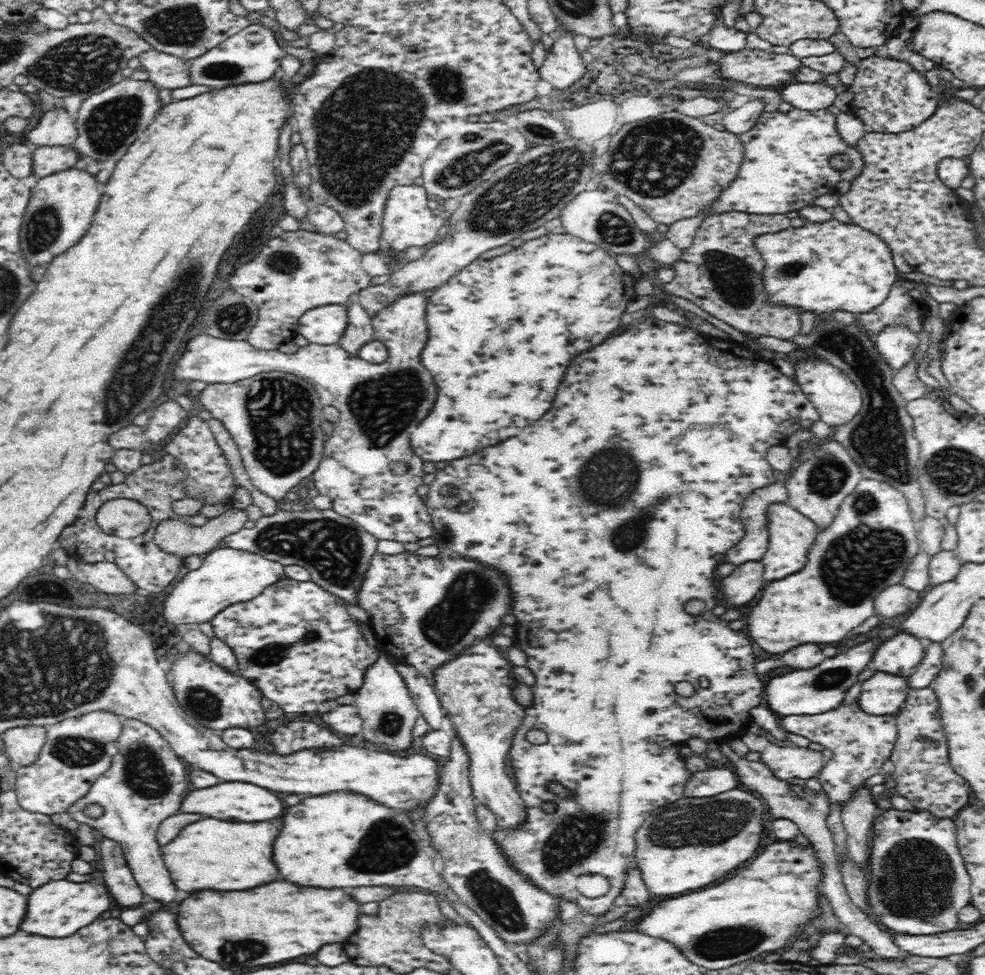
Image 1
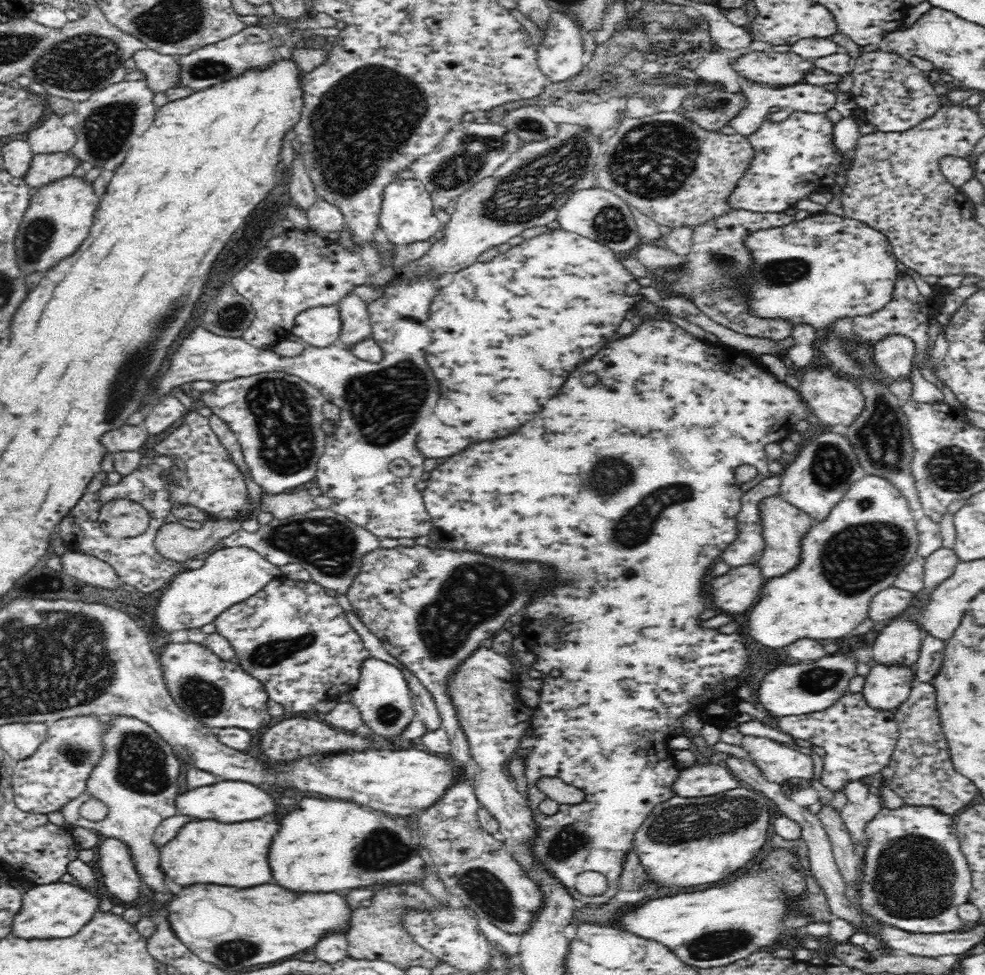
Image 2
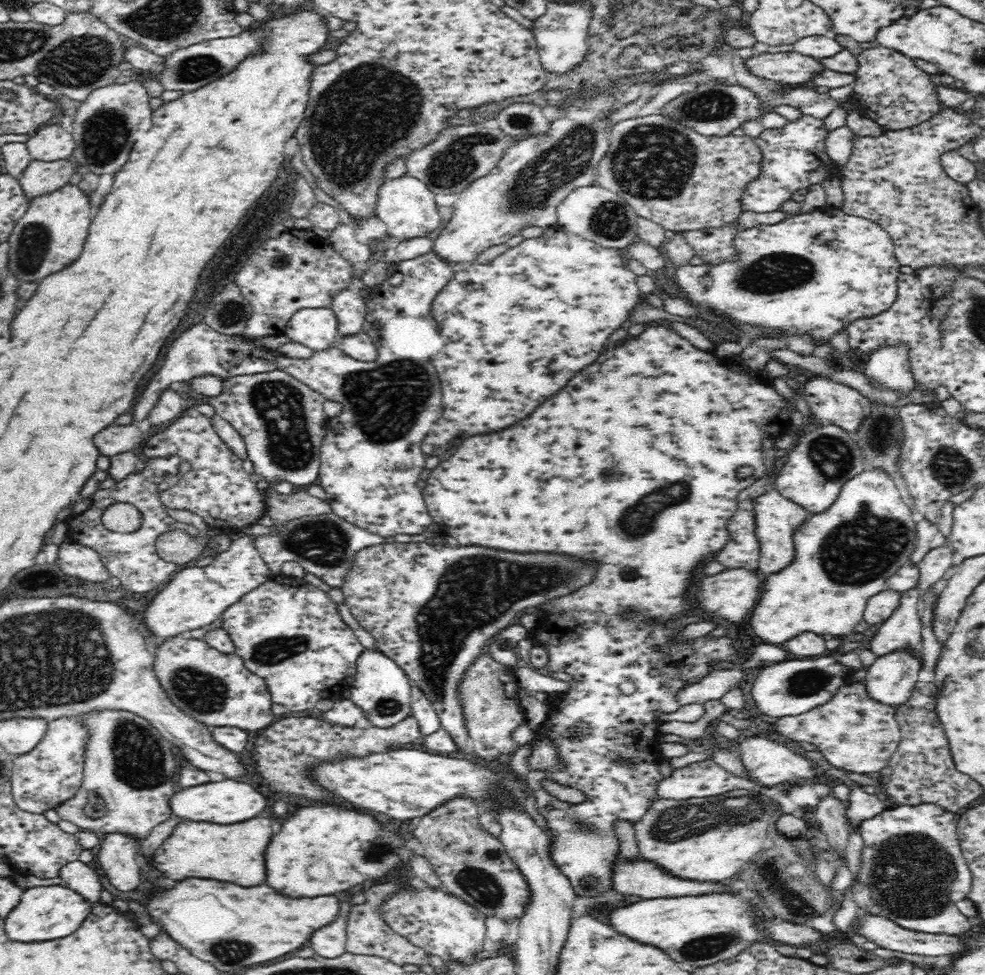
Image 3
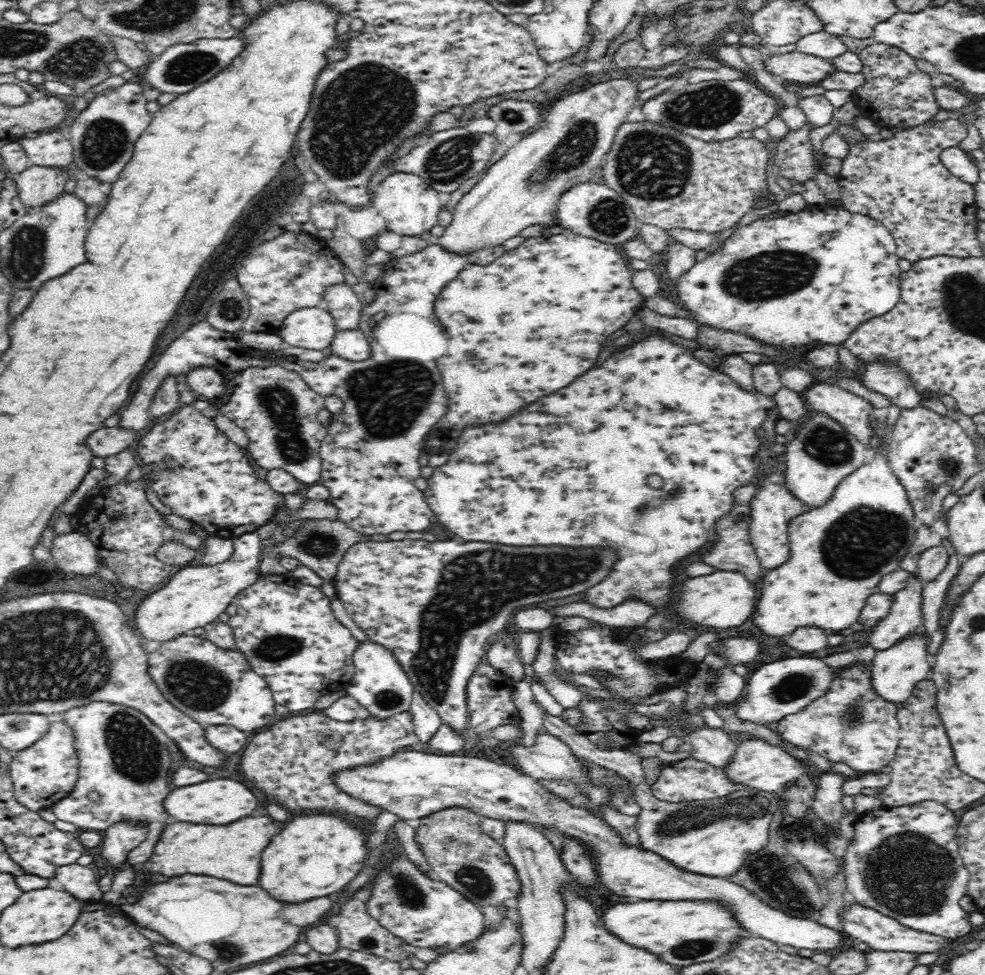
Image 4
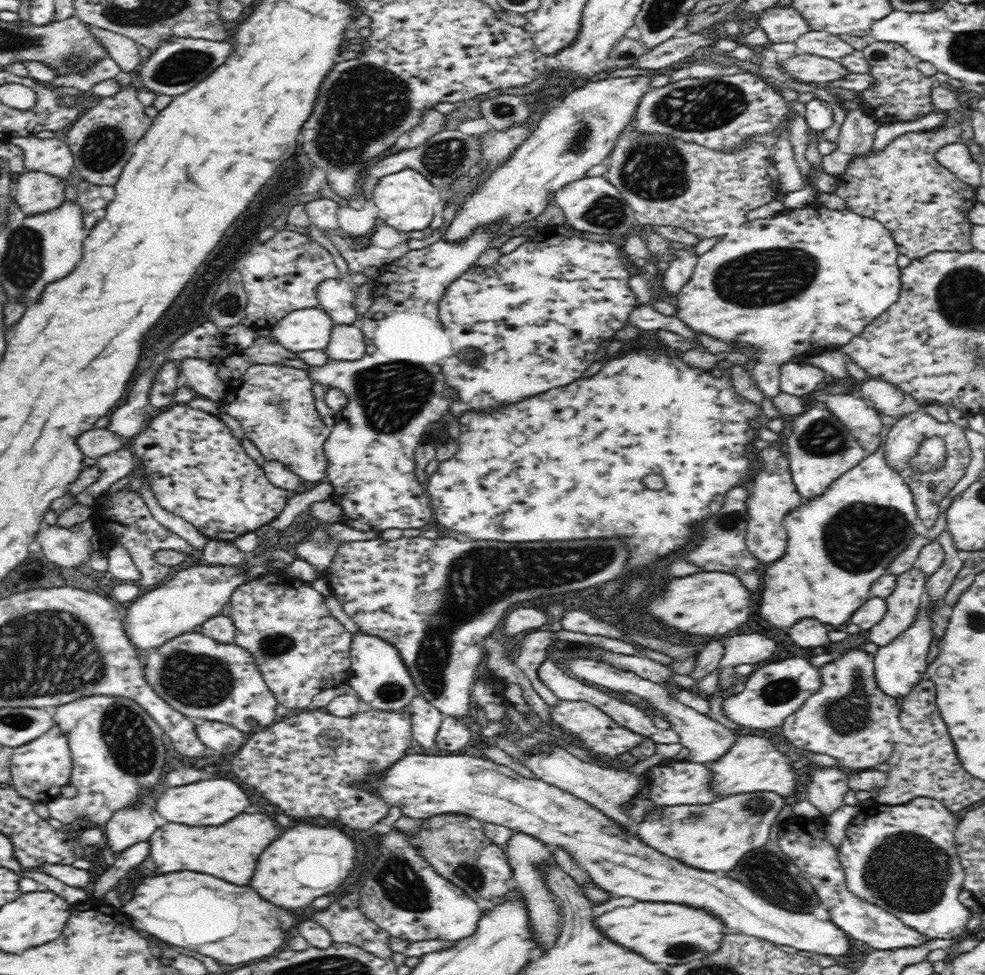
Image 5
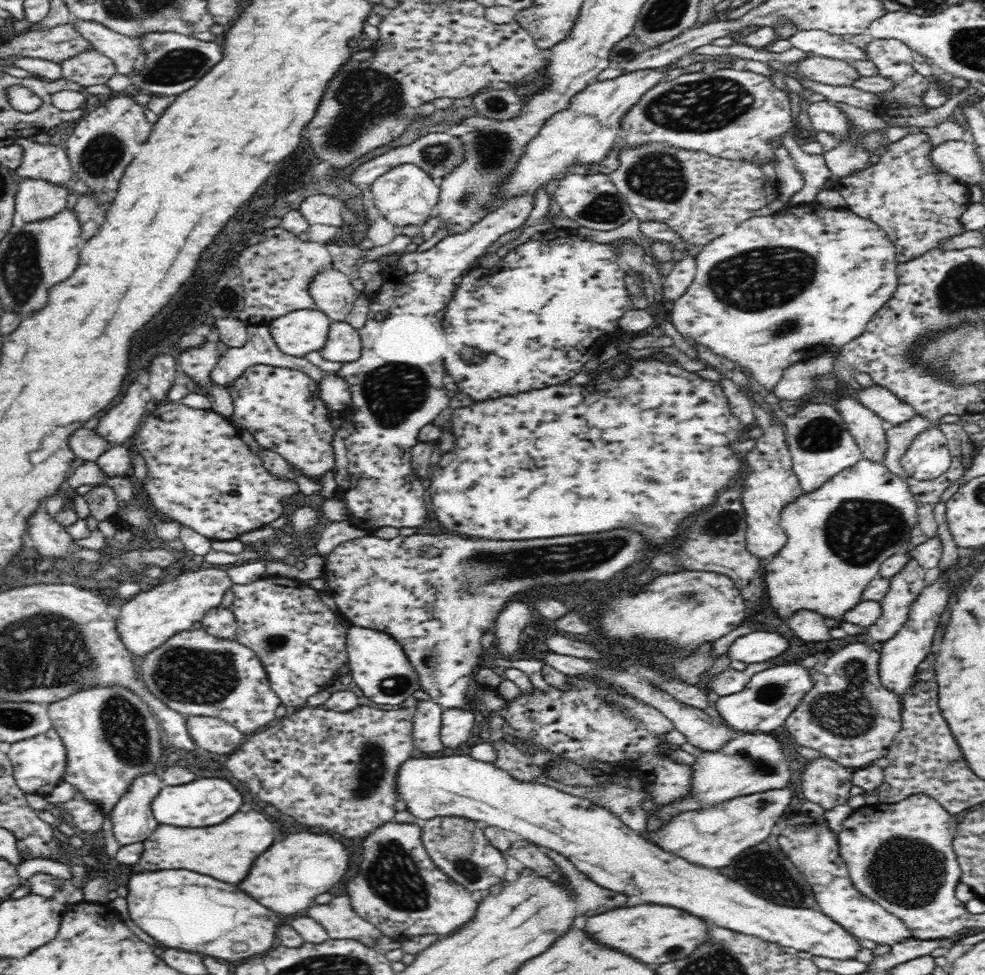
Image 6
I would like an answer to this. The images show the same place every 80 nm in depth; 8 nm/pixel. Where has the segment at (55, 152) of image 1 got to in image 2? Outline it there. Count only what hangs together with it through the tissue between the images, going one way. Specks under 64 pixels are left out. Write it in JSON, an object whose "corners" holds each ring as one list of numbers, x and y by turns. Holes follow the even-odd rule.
{"corners":[[36,154,32,157,30,168,24,174,24,181,32,190,72,176,80,160,72,154]]}

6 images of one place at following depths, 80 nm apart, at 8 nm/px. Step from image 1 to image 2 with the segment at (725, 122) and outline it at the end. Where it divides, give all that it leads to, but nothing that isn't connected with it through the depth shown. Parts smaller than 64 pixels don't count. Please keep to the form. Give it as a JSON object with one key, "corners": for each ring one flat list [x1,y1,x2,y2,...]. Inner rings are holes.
{"corners":[[738,75,738,84,740,91,745,94,748,99,747,107,740,111,730,122,729,131,737,132,743,136,752,136,763,123,763,119,766,118,771,107,790,107,796,112,807,113,824,113,828,112,836,104,836,95,834,92,829,92,823,87,817,87,813,84,806,82,800,82,793,85,787,85,786,87,776,86,772,87,768,84,762,84,761,82,754,82,746,77]]}

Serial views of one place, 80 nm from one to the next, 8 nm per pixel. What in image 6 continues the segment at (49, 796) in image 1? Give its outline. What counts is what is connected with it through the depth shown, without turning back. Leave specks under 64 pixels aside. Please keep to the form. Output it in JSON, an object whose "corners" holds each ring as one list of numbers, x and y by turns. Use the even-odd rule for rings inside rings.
{"corners":[[54,727,44,734,9,743,4,748,8,759,13,764,13,777,17,786,26,794,44,796,46,792,52,790,56,784,62,781,67,755,64,743,62,743,62,739]]}

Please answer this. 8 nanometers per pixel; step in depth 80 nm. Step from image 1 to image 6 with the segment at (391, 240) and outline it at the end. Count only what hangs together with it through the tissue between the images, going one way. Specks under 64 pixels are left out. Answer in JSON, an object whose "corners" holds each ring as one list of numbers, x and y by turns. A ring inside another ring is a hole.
{"corners":[[410,162,398,164,388,172,384,172,382,176,378,176,374,182,371,182,371,191,380,214,398,226,424,222,434,213,439,200,439,185,428,172]]}

